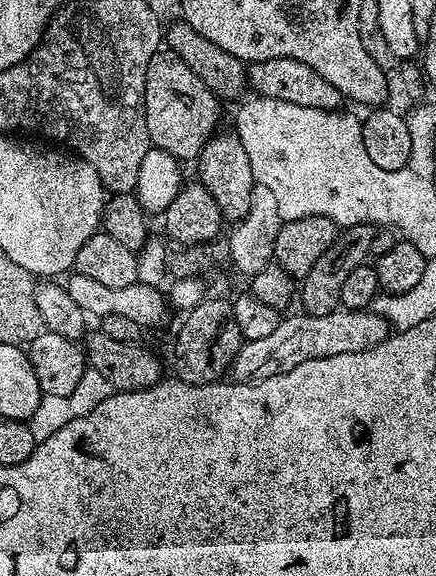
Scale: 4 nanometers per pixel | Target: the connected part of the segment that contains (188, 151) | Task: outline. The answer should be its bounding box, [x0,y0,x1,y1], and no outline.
[145,49,222,161]

